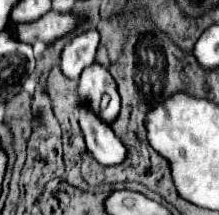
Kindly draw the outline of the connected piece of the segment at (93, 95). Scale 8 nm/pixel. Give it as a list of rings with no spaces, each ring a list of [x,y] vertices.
[[[93,63],[91,67],[83,69],[79,77],[77,95],[79,101],[83,101],[107,125],[111,125],[119,115],[121,101],[115,81],[109,71],[99,63]]]

